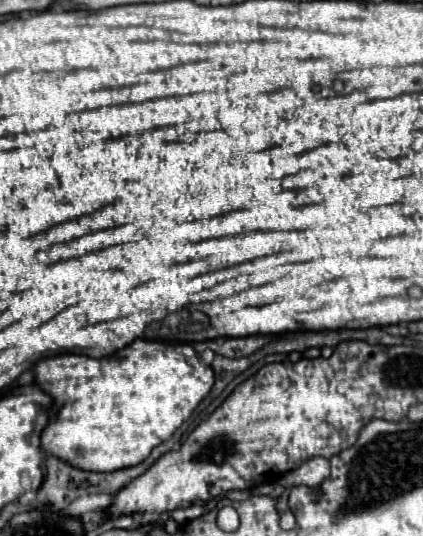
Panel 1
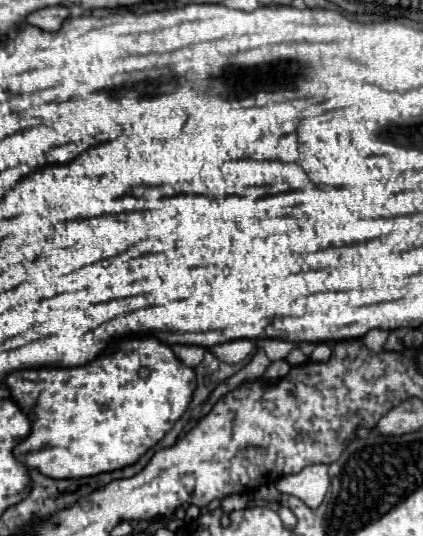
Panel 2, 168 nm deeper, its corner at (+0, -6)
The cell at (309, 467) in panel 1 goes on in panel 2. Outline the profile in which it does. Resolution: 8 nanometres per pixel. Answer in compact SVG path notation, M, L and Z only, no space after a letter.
M310 464L298 474L288 474L276 480L276 488L282 494L296 496L310 508L318 508L322 504L328 486L330 478L326 464Z

